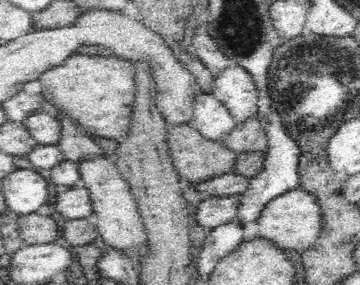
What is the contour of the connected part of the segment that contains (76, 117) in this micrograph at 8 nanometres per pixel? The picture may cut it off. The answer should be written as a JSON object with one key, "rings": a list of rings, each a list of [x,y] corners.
{"rings":[[[80,46],[77,53],[72,54],[61,66],[46,70],[40,75],[42,97],[49,98],[54,105],[67,114],[72,121],[84,130],[85,134],[101,136],[102,138],[118,140],[128,134],[131,114],[135,102],[136,66],[131,62],[114,57],[112,50],[106,46]]]}

